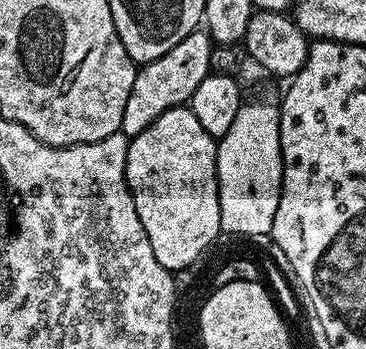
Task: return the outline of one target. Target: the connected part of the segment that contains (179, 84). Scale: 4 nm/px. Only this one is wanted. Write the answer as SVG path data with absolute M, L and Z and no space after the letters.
M200 29L189 33L185 41L173 45L165 57L157 57L157 61L142 64L136 70L133 89L129 89L129 101L125 101L125 117L121 117L121 130L130 137L141 133L141 129L149 129L161 113L174 107L190 104L193 93L205 77L212 74L210 53L213 44L206 30Z

